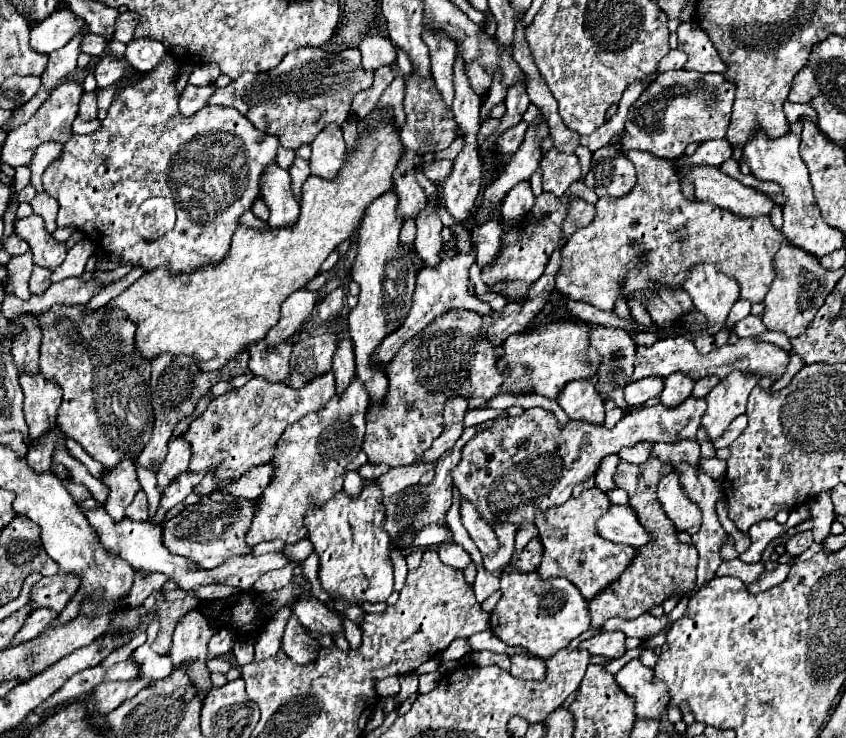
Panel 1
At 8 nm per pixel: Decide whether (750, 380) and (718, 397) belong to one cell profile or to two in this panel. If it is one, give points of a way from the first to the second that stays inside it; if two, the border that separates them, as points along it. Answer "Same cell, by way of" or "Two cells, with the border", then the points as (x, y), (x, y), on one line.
Same cell, by way of (744, 390), (721, 401)

